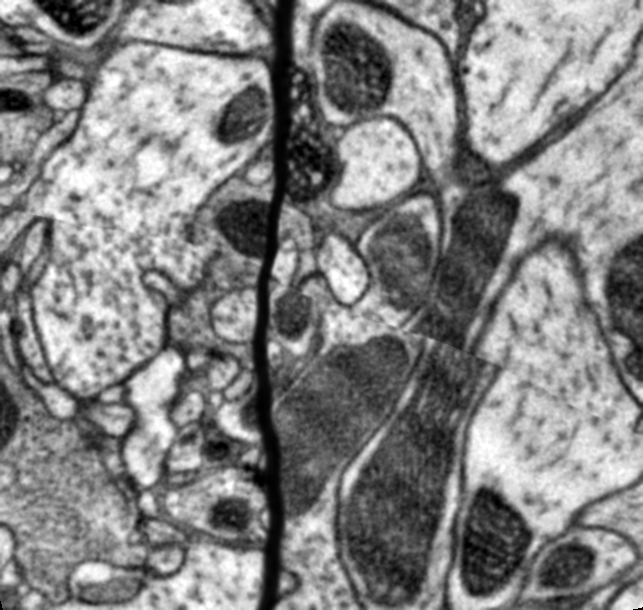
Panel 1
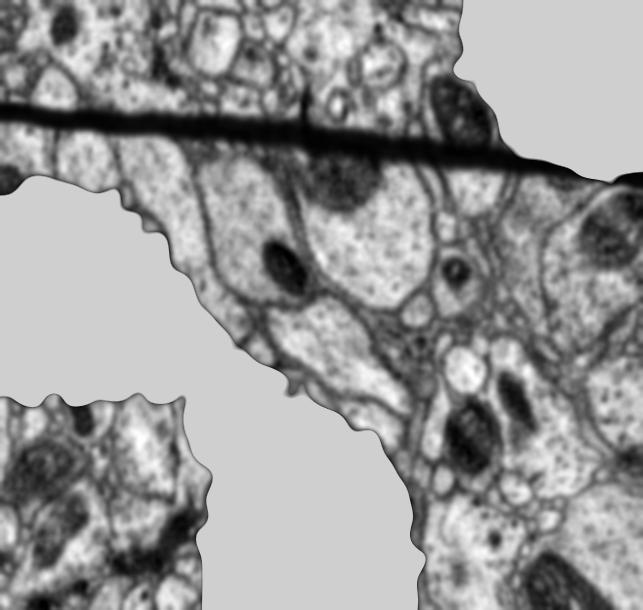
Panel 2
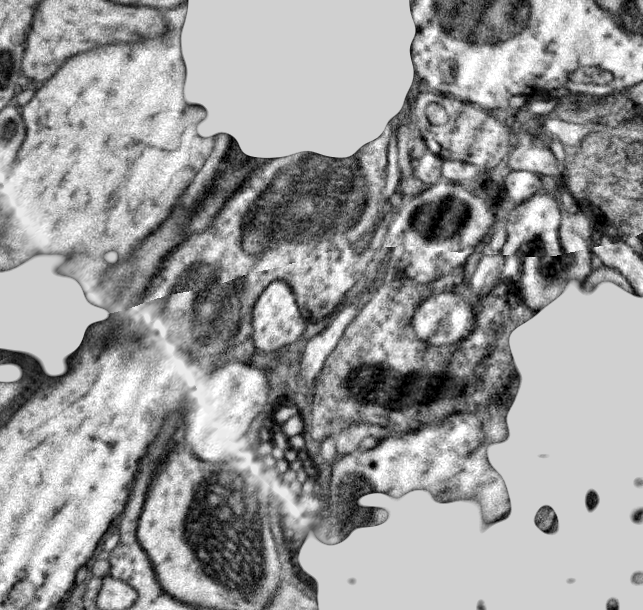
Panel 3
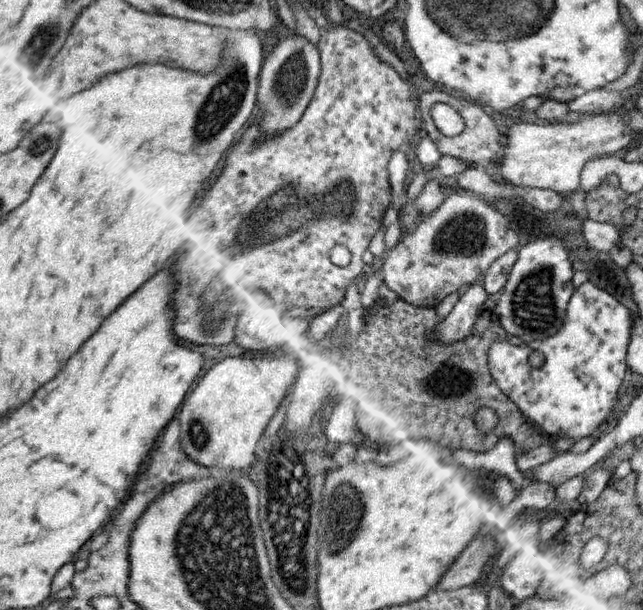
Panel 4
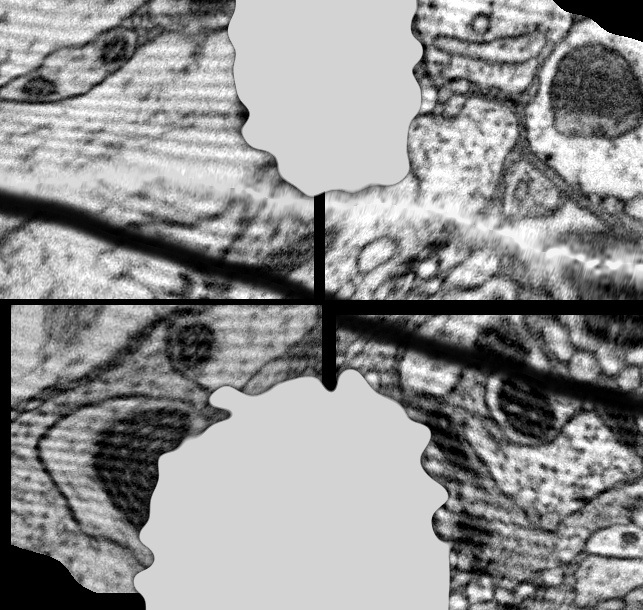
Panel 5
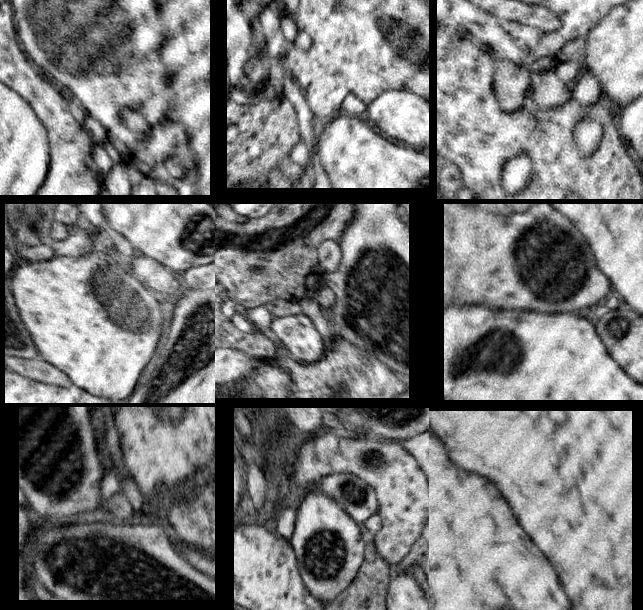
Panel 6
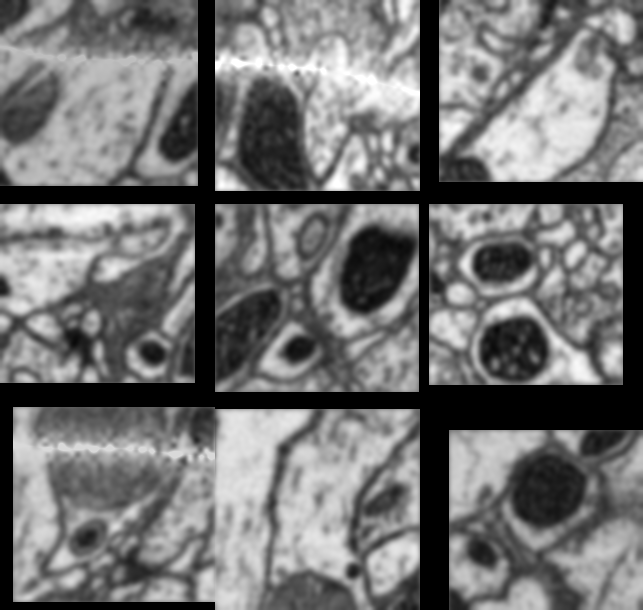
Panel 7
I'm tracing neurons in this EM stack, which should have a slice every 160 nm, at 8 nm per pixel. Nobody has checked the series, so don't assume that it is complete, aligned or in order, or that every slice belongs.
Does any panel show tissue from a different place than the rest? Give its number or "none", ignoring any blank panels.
2

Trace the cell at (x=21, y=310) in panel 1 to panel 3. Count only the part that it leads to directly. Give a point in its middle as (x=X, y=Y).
(x=575, y=234)

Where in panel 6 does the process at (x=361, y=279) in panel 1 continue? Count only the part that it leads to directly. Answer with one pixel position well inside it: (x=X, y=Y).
(x=411, y=121)

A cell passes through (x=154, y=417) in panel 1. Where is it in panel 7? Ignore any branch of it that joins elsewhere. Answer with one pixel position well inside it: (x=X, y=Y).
(x=516, y=350)

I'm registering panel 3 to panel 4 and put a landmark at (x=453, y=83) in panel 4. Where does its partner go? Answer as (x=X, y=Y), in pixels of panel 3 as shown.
(x=451, y=88)

